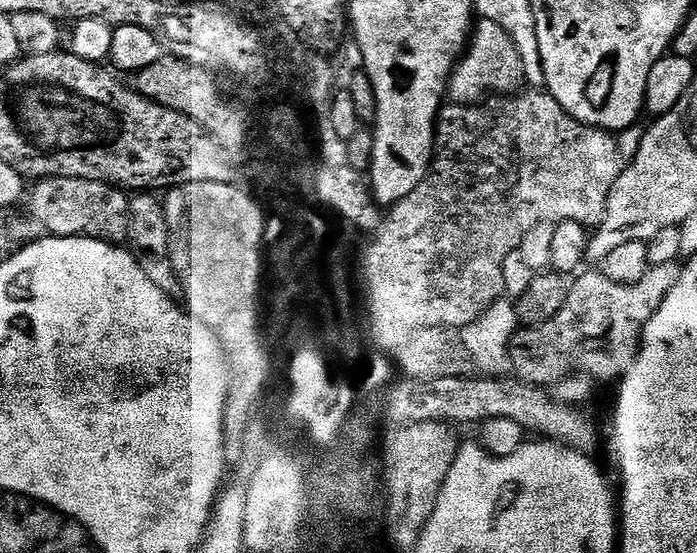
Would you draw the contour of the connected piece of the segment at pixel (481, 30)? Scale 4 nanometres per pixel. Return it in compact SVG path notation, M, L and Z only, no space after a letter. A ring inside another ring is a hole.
M477 19L470 33L467 49L462 59L453 67L446 84L446 96L454 104L474 104L493 94L515 94L525 83L522 58L518 46L498 26L498 22Z

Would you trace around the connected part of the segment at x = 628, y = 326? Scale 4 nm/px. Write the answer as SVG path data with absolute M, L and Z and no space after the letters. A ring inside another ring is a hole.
M677 262L654 264L649 267L642 282L633 284L610 282L610 278L598 270L577 275L571 281L562 310L558 310L550 322L539 324L537 328L521 327L512 337L511 375L537 386L550 386L571 374L596 382L619 381L635 365L644 328L650 318L654 318L662 302L666 302L666 294L674 290L681 271Z

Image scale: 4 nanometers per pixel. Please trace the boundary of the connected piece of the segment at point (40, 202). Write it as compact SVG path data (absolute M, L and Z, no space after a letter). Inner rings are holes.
M45 176L31 185L32 209L30 215L49 236L85 236L104 240L107 244L119 245L128 238L127 191L112 184L94 182L86 178L66 178L65 176Z

